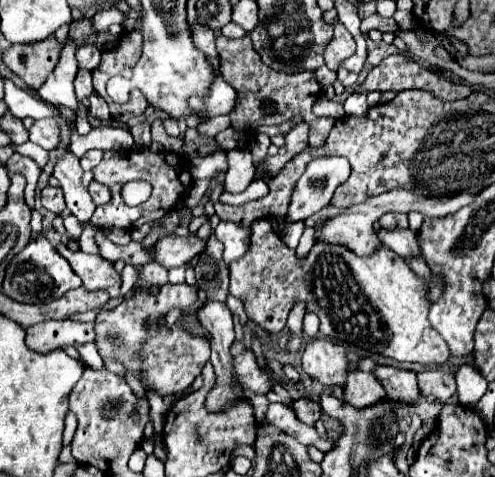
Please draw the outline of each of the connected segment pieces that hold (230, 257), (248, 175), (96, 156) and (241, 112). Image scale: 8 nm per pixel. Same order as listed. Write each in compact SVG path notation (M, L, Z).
M221 220L215 226L215 238L223 242L225 252L223 252L223 260L227 264L231 264L233 260L239 260L243 256L243 252L249 246L249 238L251 238L251 228L245 228L241 224L229 222L229 220Z
M239 148L229 150L229 180L225 180L227 192L243 192L253 182L253 158Z
M89 150L89 152L81 158L83 170L85 170L85 172L87 172L87 170L93 170L93 168L101 162L101 158L103 158L103 152L101 152L101 150Z
M217 36L217 52L219 52L219 62L221 62L221 76L225 82L229 82L237 92L239 92L239 102L235 112L229 114L231 126L251 134L253 128L257 126L279 126L285 120L293 116L301 116L303 122L309 124L309 146L323 146L329 134L329 128L333 128L335 120L333 118L319 118L313 114L313 104L321 94L321 84L317 82L315 74L309 70L295 72L295 74L285 74L285 72L275 72L267 64L263 64L261 56L257 56L251 40L247 36L233 40L227 36Z

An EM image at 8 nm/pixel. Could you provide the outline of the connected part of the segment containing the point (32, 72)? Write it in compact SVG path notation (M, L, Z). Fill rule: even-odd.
M49 36L49 40L41 44L11 44L3 52L3 62L29 88L39 88L59 62L63 46L65 44L59 44L55 36Z

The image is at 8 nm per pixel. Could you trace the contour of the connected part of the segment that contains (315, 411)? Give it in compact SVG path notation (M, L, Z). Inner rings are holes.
M299 398L295 400L295 414L301 422L305 422L307 426L315 426L315 422L321 416L321 406L315 400L309 398Z

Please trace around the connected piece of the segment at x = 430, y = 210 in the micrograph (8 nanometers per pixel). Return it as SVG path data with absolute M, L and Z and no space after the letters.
M405 188L389 190L385 194L379 194L375 198L367 198L361 204L355 204L355 206L349 206L349 208L341 210L337 216L333 216L331 220L327 220L323 224L323 228L315 234L315 242L339 244L339 246L345 246L345 248L349 248L351 252L355 252L359 256L367 256L367 254L373 254L381 246L373 224L385 212L405 213L405 211L417 211L423 216L445 216L445 214L453 214L453 212L461 210L463 206L469 206L473 200L475 200L475 194L469 194L469 192L461 192L461 194L445 196L445 198L435 198L435 196L419 196L419 194L407 192Z

